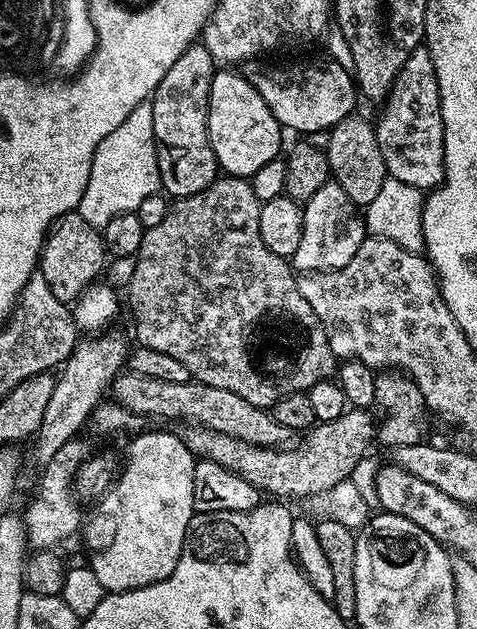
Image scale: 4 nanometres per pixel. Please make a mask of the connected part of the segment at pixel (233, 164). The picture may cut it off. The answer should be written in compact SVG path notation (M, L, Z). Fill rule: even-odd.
M215 72L210 88L210 114L206 133L214 152L217 168L231 177L251 178L260 167L279 156L284 129L260 101L255 92L240 82L235 72Z

